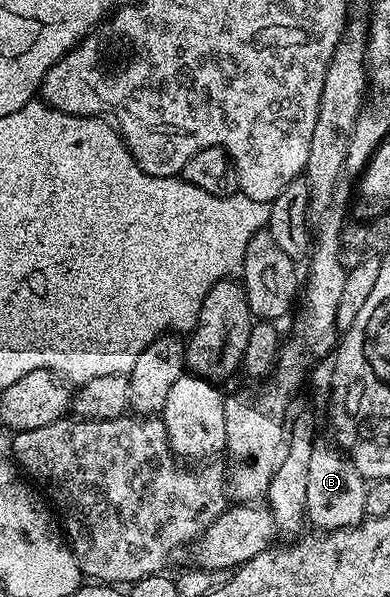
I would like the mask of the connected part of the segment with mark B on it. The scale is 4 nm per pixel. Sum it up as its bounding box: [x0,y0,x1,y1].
[306,442,367,533]

